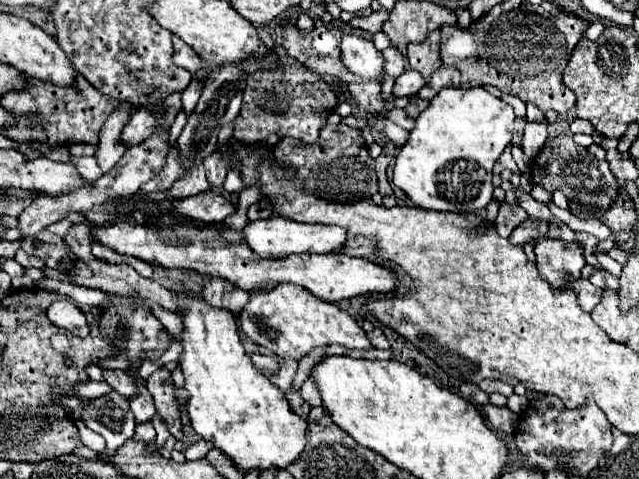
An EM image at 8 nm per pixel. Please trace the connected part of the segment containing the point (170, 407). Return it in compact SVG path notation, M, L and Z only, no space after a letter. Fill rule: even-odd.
M158 368L148 380L146 380L148 392L154 396L156 410L162 416L164 424L168 426L170 434L176 440L182 440L182 424L180 424L180 406L174 394L174 386L170 382L170 372L166 368Z

